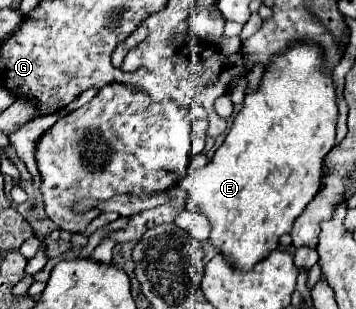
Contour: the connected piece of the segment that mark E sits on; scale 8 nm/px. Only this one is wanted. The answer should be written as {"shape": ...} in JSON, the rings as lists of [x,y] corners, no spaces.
{"shape":[[[296,44],[276,56],[264,72],[260,90],[246,96],[242,110],[234,118],[232,130],[224,144],[214,152],[212,160],[204,168],[190,168],[188,176],[180,182],[188,190],[186,208],[204,214],[210,220],[212,232],[208,240],[232,268],[248,272],[254,264],[274,252],[280,236],[292,230],[294,220],[304,212],[306,204],[320,188],[320,166],[334,146],[338,120],[332,76],[320,72],[322,62],[322,50],[306,44]]]}

